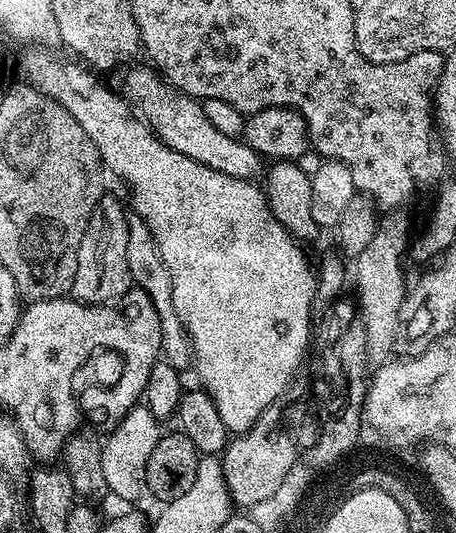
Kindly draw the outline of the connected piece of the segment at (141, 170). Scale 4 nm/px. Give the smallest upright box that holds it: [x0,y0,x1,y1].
[19,48,317,436]

